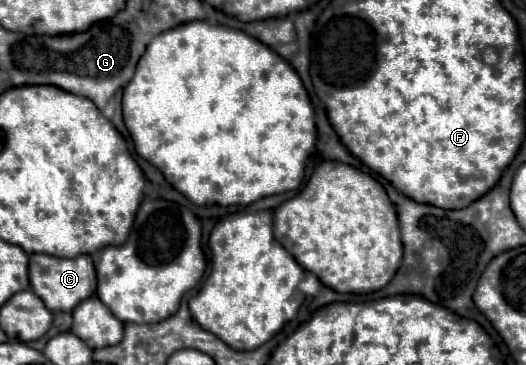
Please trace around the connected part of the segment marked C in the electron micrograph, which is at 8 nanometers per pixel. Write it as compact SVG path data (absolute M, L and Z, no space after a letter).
M45 253L29 255L29 279L31 289L43 299L49 311L73 311L77 303L95 295L97 289L97 275L91 255L79 255L75 259L61 259Z

